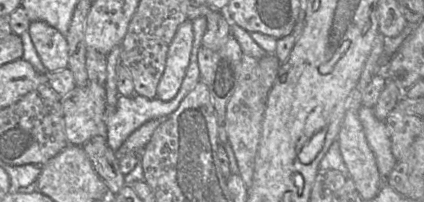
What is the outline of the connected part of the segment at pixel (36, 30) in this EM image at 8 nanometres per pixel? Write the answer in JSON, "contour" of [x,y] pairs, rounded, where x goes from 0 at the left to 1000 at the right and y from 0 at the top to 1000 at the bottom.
{"contour":[[[78,104],[66,163],[85,257],[113,356],[160,332],[160,218],[151,173],[101,104]]]}

